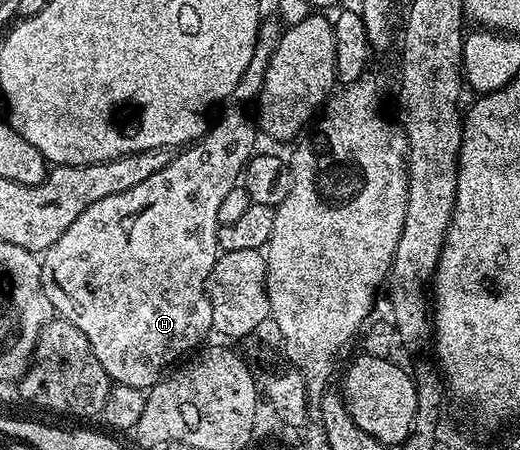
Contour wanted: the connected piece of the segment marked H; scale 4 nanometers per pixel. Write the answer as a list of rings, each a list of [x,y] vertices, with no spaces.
[[[262,20],[251,63],[247,63],[243,79],[239,79],[235,91],[231,91],[227,104],[220,110],[221,118],[206,128],[204,137],[182,148],[163,171],[155,171],[155,175],[143,179],[143,183],[131,187],[131,191],[119,191],[119,195],[107,195],[91,203],[43,254],[41,278],[51,307],[60,320],[71,322],[87,335],[87,343],[91,343],[95,359],[103,363],[110,382],[142,391],[152,389],[166,372],[165,365],[172,366],[192,354],[213,329],[213,308],[207,286],[211,267],[215,267],[219,256],[219,206],[227,191],[238,184],[249,158],[258,148],[259,129],[251,110],[261,96],[273,48],[283,32],[282,22],[272,20]]]

